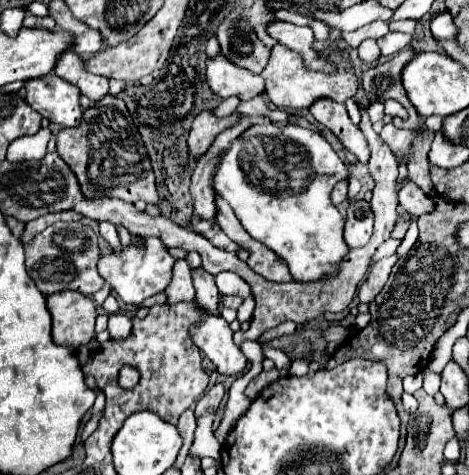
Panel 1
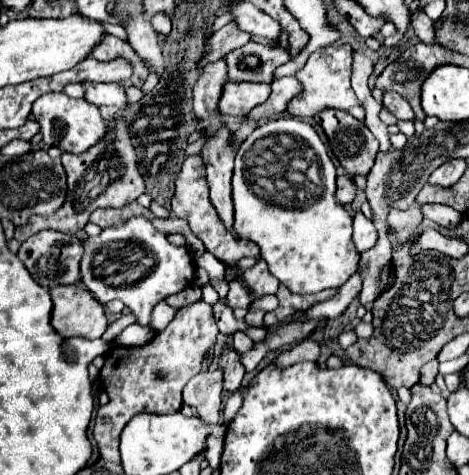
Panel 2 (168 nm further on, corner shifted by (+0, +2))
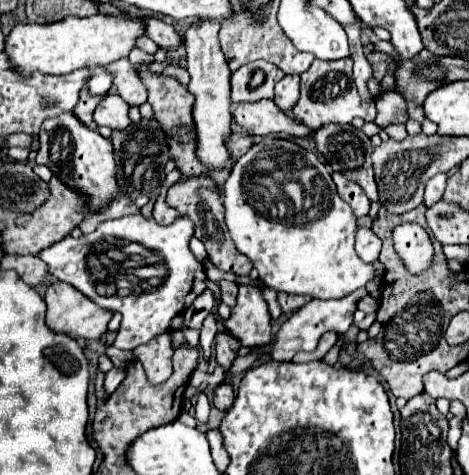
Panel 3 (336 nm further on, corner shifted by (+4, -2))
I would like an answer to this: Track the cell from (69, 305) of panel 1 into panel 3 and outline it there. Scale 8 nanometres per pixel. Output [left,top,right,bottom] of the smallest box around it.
[45,282,111,340]

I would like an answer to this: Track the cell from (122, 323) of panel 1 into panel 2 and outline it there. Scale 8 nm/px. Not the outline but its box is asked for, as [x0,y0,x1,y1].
[119,324,153,346]

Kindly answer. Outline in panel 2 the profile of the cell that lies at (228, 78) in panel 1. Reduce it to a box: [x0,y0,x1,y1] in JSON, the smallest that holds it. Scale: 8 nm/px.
[219,82,271,116]

